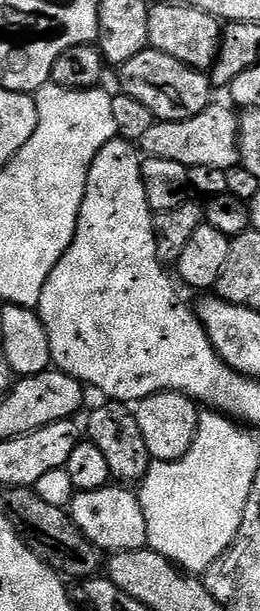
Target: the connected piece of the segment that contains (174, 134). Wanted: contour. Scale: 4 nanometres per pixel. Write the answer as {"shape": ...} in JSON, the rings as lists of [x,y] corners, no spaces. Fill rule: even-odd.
{"shape":[[[211,104],[204,112],[183,122],[160,122],[155,120],[152,128],[143,136],[140,150],[146,158],[156,160],[176,160],[186,167],[205,164],[207,168],[228,171],[239,165],[238,123],[239,115],[229,105]],[[227,106],[227,107],[226,107]],[[230,110],[231,111],[230,111]]]}

